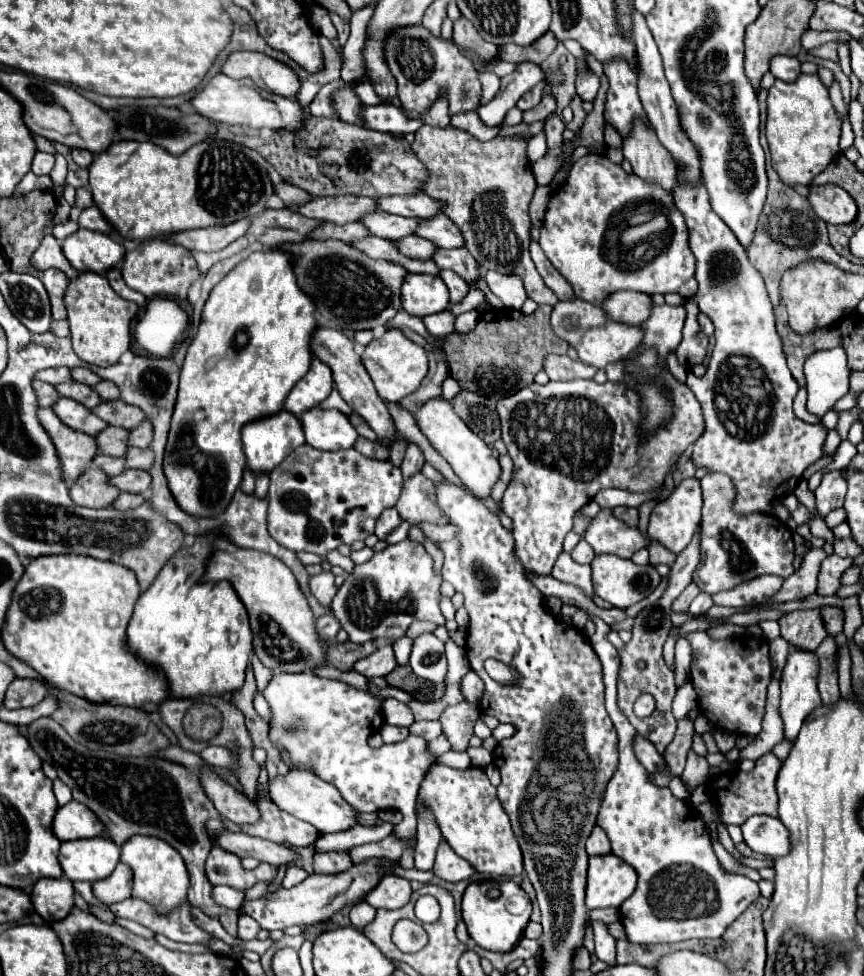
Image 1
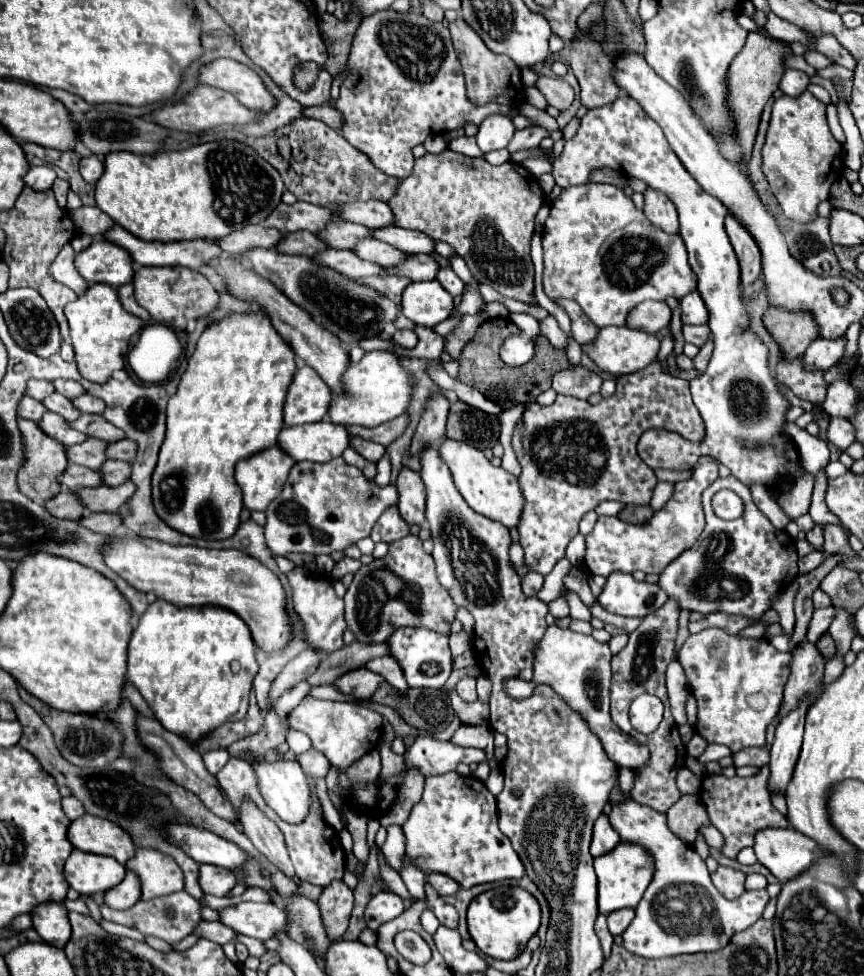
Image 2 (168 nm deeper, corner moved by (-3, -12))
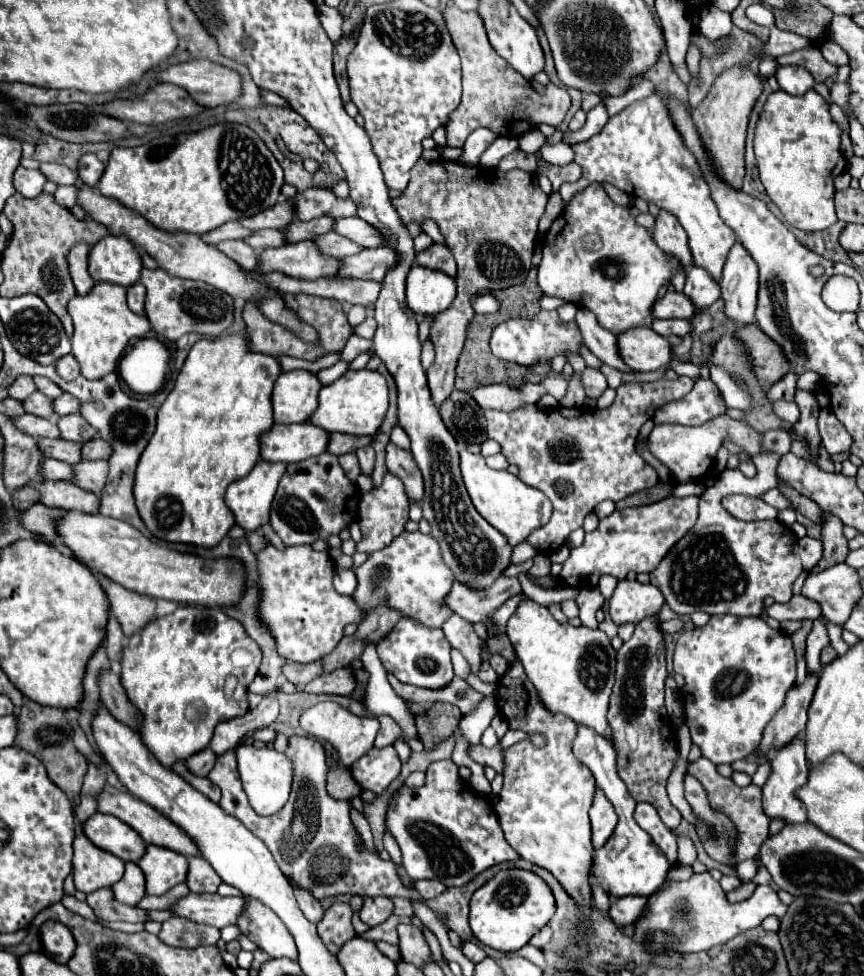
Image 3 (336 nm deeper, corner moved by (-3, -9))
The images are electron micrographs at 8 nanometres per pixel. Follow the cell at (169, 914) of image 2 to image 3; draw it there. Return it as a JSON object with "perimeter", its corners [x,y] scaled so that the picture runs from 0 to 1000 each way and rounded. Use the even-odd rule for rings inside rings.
{"perimeter":[[[112,911],[101,917],[101,925],[108,929],[110,938],[119,944],[152,944],[152,946],[170,946],[172,933],[163,929],[140,927],[131,921],[128,911]]]}

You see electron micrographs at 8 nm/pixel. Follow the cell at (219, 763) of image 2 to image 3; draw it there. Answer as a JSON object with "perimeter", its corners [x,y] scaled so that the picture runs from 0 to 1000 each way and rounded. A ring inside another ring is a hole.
{"perimeter":[[[240,765],[240,767],[235,767],[233,772],[226,772],[223,776],[219,776],[219,780],[216,780],[214,784],[216,784],[216,788],[219,788],[221,792],[233,794],[233,796],[240,796],[242,790],[247,788],[249,780],[251,780],[251,774]]]}

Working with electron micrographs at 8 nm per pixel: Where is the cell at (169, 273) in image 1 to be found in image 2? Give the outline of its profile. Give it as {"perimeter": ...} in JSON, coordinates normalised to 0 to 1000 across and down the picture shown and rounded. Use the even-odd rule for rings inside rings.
{"perimeter":[[[166,273],[156,279],[154,291],[156,291],[156,305],[161,314],[166,314],[179,330],[193,332],[205,338],[214,338],[219,328],[228,328],[244,322],[253,311],[253,301],[244,293],[244,289],[233,279],[226,279],[221,275]]]}

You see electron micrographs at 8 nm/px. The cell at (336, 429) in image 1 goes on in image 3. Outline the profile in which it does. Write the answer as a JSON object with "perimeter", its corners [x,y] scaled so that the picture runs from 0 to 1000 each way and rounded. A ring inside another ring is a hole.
{"perimeter":[[[316,435],[311,444],[302,448],[302,470],[309,472],[353,472],[378,462],[381,444],[367,435]]]}

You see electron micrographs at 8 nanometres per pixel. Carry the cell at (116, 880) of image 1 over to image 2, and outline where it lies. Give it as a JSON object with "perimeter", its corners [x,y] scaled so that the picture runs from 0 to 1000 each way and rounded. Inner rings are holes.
{"perimeter":[[[147,893],[145,902],[122,914],[122,926],[133,932],[147,932],[163,920],[163,904],[156,893]]]}

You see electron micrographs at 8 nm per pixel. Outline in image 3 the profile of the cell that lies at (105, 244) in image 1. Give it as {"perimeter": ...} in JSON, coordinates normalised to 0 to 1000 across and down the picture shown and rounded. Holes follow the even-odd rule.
{"perimeter":[[[124,241],[103,257],[103,282],[110,288],[126,288],[149,294],[161,288],[163,259],[145,243]]]}

